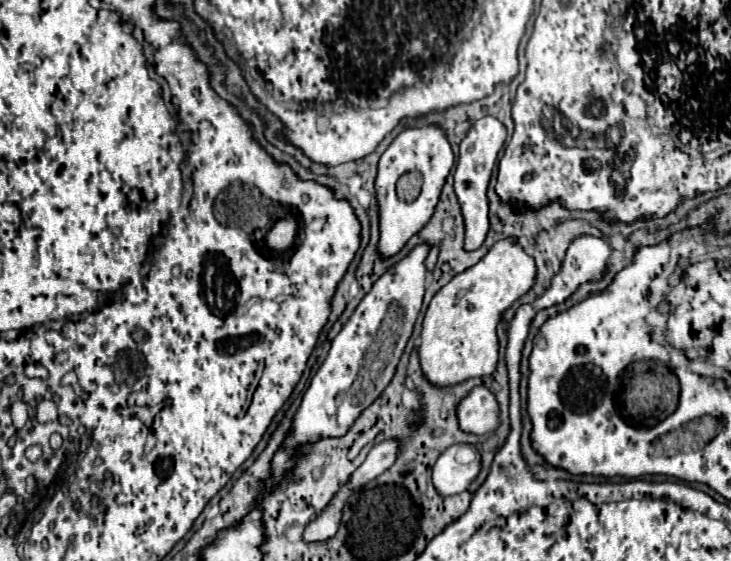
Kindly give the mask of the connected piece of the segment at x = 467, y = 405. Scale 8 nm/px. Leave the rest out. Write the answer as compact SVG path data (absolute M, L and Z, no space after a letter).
M476 386L460 402L458 420L464 432L490 434L500 426L500 404L488 388Z

